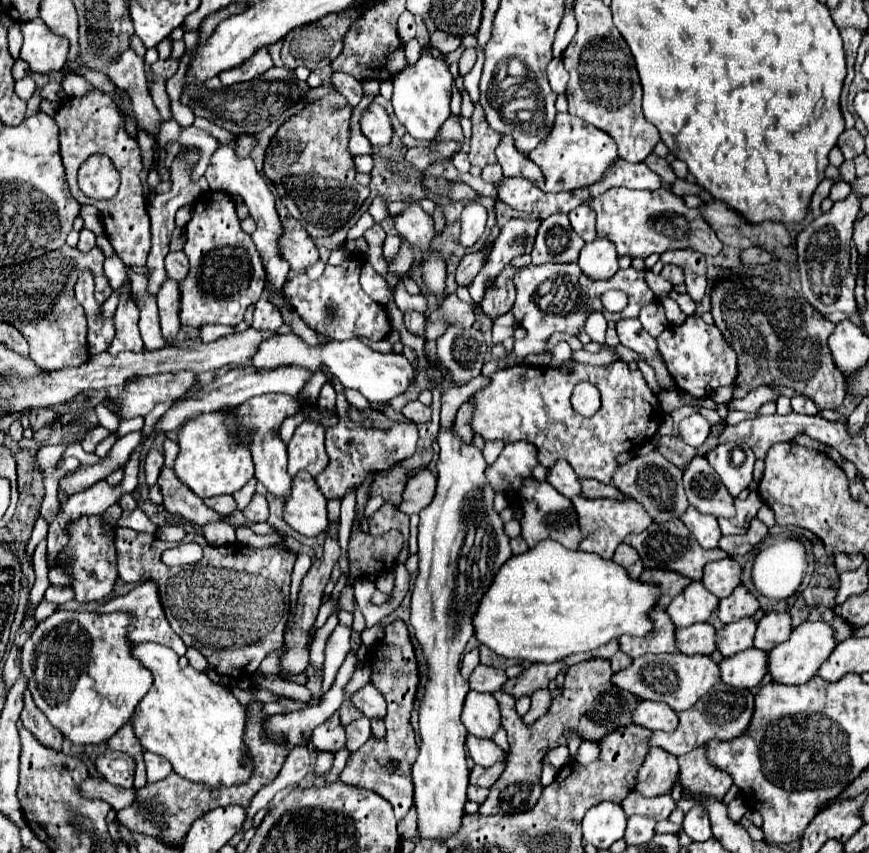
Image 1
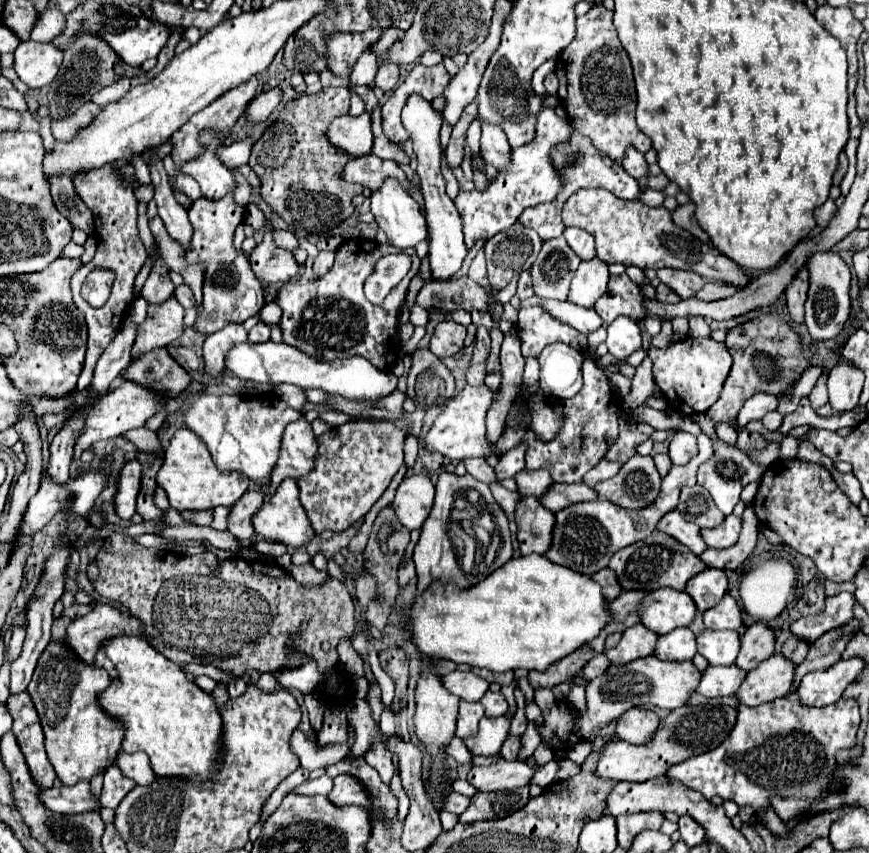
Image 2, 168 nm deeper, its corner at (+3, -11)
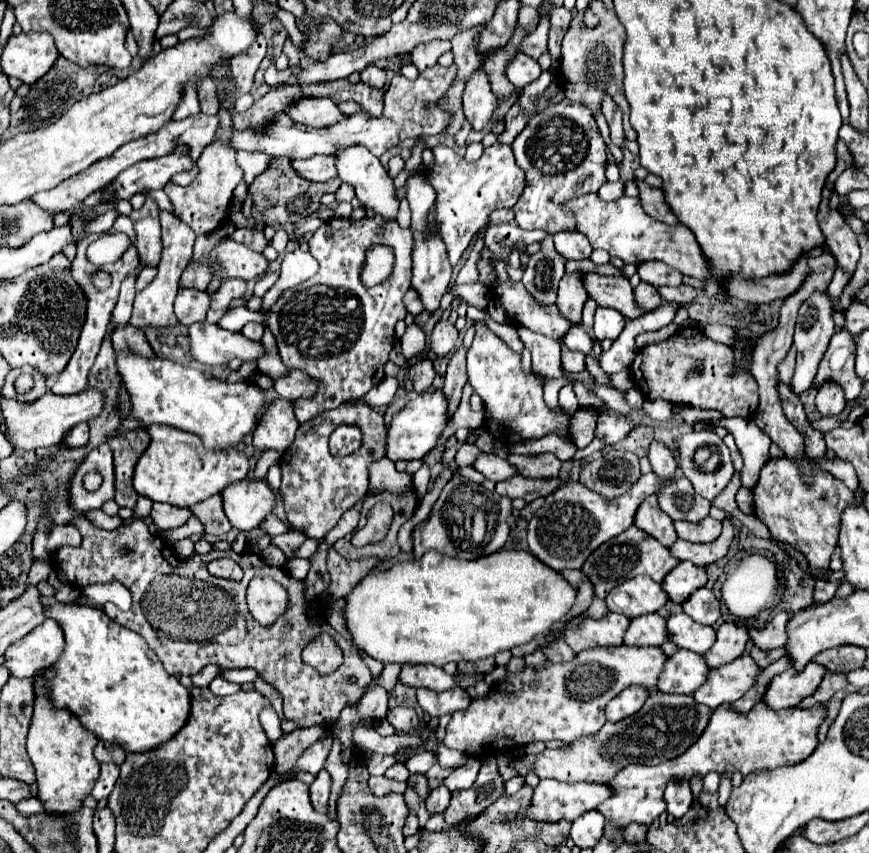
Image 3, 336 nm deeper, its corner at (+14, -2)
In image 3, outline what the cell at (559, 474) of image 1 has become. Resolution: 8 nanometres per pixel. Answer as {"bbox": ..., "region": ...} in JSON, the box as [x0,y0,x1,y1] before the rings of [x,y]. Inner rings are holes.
{"bbox":[472,453,516,483],"region":[[[480,453],[472,463],[472,467],[480,471],[488,481],[494,481],[494,483],[516,475],[516,469],[512,469],[506,459],[500,459],[498,455],[488,455],[488,453]]]}

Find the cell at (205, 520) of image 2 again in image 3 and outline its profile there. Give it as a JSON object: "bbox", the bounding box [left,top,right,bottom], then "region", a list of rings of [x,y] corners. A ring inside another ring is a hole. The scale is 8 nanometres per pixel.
{"bbox":[150,503,192,529],"region":[[[154,503],[152,511],[150,511],[150,517],[152,521],[160,527],[160,529],[174,529],[174,527],[180,527],[188,521],[192,513],[188,513],[188,509],[172,509],[172,505],[160,505],[160,503]]]}

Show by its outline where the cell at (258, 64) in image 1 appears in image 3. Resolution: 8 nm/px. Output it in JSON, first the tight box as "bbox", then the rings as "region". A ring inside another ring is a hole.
{"bbox":[171,164,199,186],"region":[[[195,164],[195,166],[188,172],[182,172],[182,173],[177,173],[173,175],[171,178],[171,181],[174,184],[180,185],[180,186],[186,186],[189,185],[198,175],[199,173],[199,168]]]}

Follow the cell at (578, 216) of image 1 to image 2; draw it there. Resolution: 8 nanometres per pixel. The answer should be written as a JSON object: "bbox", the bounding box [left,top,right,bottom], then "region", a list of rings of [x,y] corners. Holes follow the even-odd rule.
{"bbox":[563,228,595,260],"region":[[[567,228],[563,232],[567,244],[571,244],[571,248],[575,250],[575,254],[581,258],[581,260],[591,260],[595,258],[595,242],[591,238],[591,234],[587,234],[585,230],[579,230],[579,228]]]}

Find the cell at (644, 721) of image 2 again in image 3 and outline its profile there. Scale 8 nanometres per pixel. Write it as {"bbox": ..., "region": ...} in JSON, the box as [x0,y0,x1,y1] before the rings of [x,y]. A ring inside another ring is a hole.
{"bbox":[606,685,650,721],"region":[[[630,685],[622,693],[618,693],[608,705],[606,705],[606,719],[608,721],[620,721],[624,717],[630,717],[644,705],[650,691],[640,685]]]}

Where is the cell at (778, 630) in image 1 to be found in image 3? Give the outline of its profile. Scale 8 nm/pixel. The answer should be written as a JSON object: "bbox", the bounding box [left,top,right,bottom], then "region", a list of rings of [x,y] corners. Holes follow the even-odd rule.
{"bbox":[704,623,748,667],"region":[[[722,623],[716,629],[716,641],[714,645],[704,653],[704,661],[708,667],[726,665],[728,661],[734,661],[742,655],[748,641],[746,627],[740,627],[736,623]]]}

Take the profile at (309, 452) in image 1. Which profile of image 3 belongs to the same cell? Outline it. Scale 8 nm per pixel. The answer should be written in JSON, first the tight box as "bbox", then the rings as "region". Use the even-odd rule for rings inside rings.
{"bbox":[252,397,298,453],"region":[[[280,397],[264,409],[264,413],[252,433],[254,447],[258,451],[274,449],[274,451],[282,453],[292,443],[296,429],[298,429],[298,421],[292,413],[292,403],[288,399]]]}

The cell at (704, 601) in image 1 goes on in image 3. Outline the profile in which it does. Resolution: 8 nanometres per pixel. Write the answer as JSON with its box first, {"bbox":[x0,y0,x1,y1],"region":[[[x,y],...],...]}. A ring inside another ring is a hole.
{"bbox":[606,577,668,617],"region":[[[634,577],[618,585],[606,595],[606,605],[614,613],[622,613],[626,617],[638,617],[644,613],[658,611],[668,603],[668,597],[660,589],[660,583],[650,577]]]}

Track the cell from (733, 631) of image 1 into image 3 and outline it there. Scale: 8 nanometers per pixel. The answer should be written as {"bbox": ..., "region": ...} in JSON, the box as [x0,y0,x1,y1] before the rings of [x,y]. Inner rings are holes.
{"bbox":[666,613,716,655],"region":[[[670,613],[670,617],[666,619],[666,629],[672,643],[698,655],[706,653],[716,639],[716,631],[712,627],[696,625],[696,621],[692,621],[686,613]]]}

